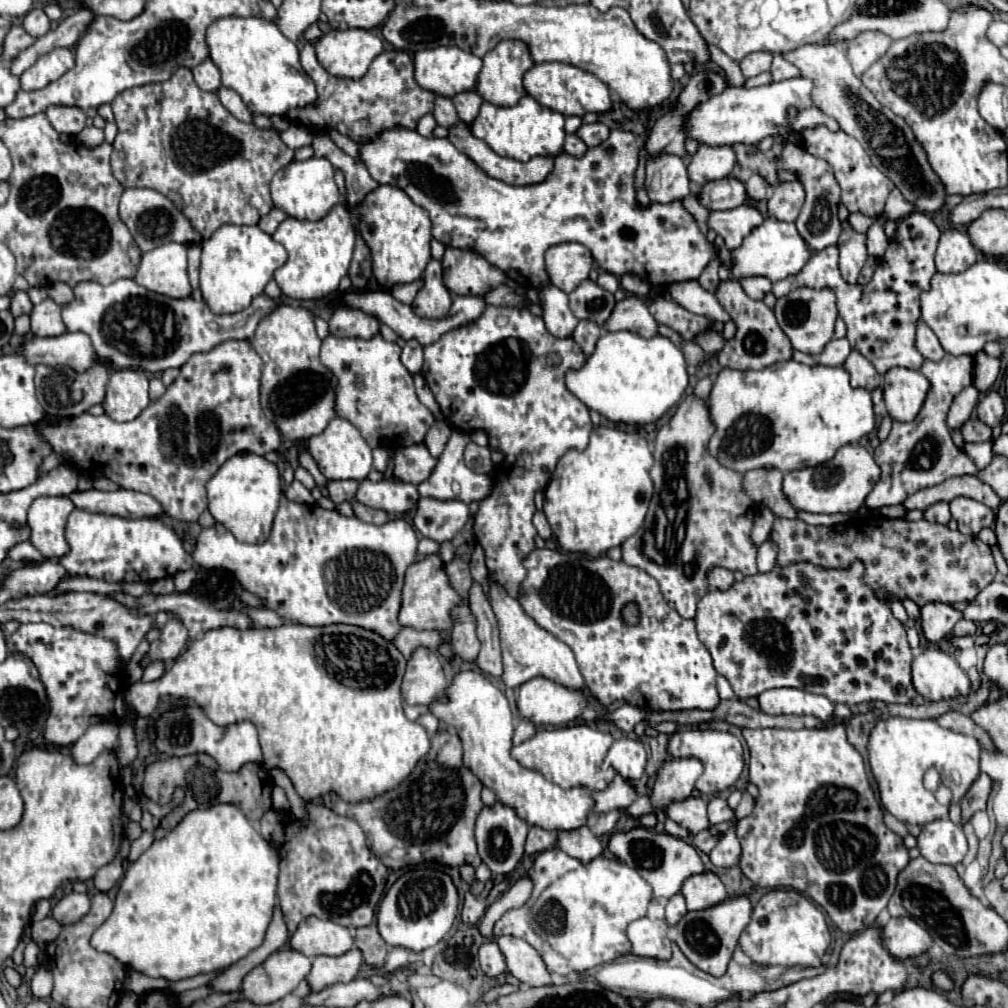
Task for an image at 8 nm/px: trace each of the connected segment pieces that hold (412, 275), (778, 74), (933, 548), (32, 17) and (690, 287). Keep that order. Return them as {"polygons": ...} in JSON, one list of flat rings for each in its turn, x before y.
{"polygons":[[[378,186,378,190,370,192,362,206,352,212,352,218,360,220,360,234,372,252,374,276,384,290,390,292,396,284,414,282,422,276,432,258,432,222,426,210,416,206,404,190,396,186]],[[774,54,774,62,772,62,770,72,772,72,772,78,774,78,776,82,778,82,778,80,786,80,786,78,796,78,796,76,800,76,800,70,798,70,794,64,790,64,782,54]],[[868,514,864,518,854,518,844,524,834,526,810,526,802,520,788,520,788,518,776,518,770,538,778,544,778,564,786,566,786,562,818,562,826,568,846,568,856,558,866,566,864,582,878,594,878,598,888,600,888,596,894,598,912,598,918,606,926,602,968,602,972,600,978,590,988,586,996,580,998,568,994,562,994,556,990,552,990,546,984,544,976,536,964,536,958,530,950,530,942,524,932,524,926,520,918,522,906,522,906,520,890,520,882,518,878,514]],[[34,8,26,14,24,22,22,22,24,30,30,34,30,36,44,36,50,32,50,20,46,16,46,12,42,8]],[[678,282,674,286,670,286,670,296,674,302,678,302,680,306,684,306,688,312,700,314,710,318,712,322,728,322,731,320,729,314,726,314,718,302,718,298,710,292,706,292,704,288,700,288,700,284,694,282]]]}

